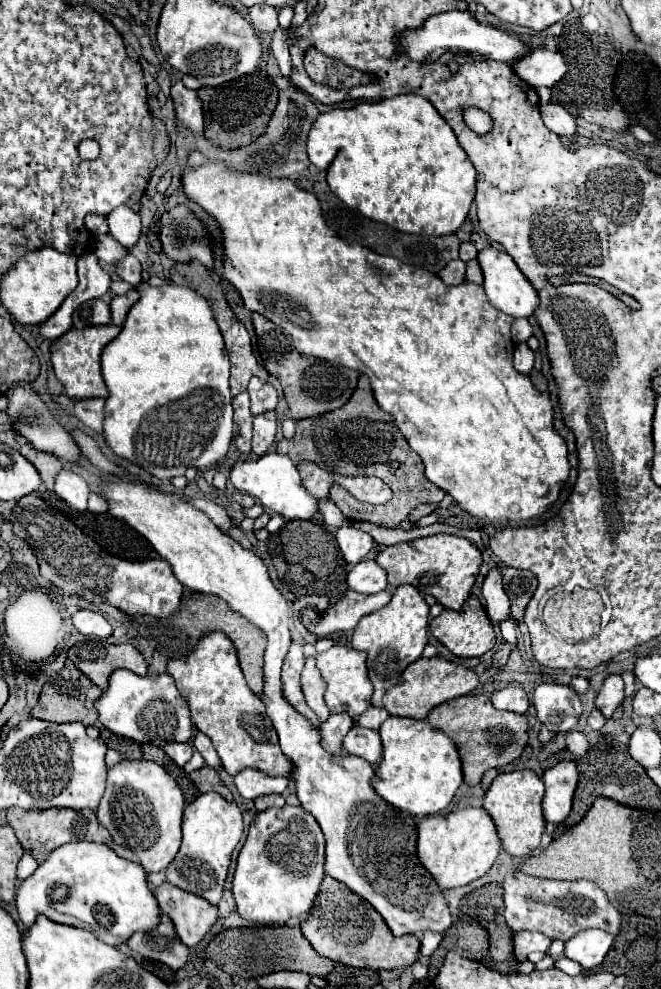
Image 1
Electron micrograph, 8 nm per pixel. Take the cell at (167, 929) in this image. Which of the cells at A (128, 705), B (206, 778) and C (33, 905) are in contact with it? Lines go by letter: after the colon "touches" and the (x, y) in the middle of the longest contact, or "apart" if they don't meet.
A: apart
B: apart
C: touches (146, 930)

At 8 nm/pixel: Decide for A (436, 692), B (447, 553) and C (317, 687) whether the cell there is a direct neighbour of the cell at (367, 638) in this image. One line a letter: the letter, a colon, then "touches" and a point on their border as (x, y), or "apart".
A: touches (398, 680)
B: touches (413, 586)
C: apart

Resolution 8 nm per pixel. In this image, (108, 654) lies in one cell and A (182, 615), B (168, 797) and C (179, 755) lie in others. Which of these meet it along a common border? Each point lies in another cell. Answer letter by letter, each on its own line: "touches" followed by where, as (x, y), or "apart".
A: apart
B: apart
C: apart

